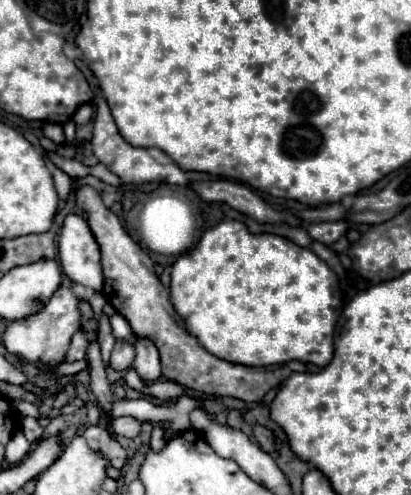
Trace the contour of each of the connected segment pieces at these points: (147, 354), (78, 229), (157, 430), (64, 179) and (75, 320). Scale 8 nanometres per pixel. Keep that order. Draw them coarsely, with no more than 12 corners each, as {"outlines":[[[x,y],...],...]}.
{"outlines":[[[136,340],[134,370],[144,382],[156,382],[160,372],[158,348]],[[80,214],[62,226],[64,274],[102,290],[100,246]],[[154,426],[150,448],[162,450],[166,444],[162,426]],[[58,170],[52,172],[58,196],[66,200],[72,190],[70,176]],[[60,286],[40,312],[8,324],[6,348],[44,368],[64,362],[80,330]]]}

